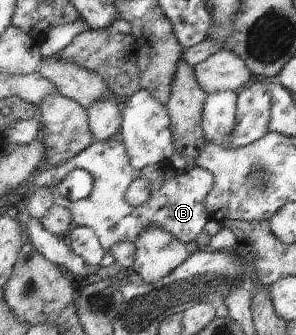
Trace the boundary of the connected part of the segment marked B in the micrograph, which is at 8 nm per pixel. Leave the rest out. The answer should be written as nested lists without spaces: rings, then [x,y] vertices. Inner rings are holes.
[[[108,139],[104,142],[93,142],[80,154],[73,156],[60,166],[44,170],[35,178],[30,177],[32,181],[30,186],[49,188],[54,194],[55,204],[66,207],[71,212],[72,222],[76,226],[94,229],[105,251],[120,241],[134,243],[135,240],[138,240],[140,233],[153,225],[173,234],[185,244],[195,244],[201,240],[203,228],[209,221],[204,199],[214,186],[214,177],[211,172],[194,165],[191,165],[182,175],[173,169],[170,176],[170,170],[168,170],[170,164],[167,165],[168,163],[162,162],[148,165],[142,170],[136,170],[130,164],[124,143]],[[165,166],[167,166],[166,175],[164,175]],[[74,169],[84,169],[93,176],[92,192],[77,201],[60,196],[57,188],[62,179],[66,178],[68,173]],[[138,177],[148,179],[151,182],[152,190],[149,199],[143,205],[133,207],[126,202],[124,195],[128,185]]]

